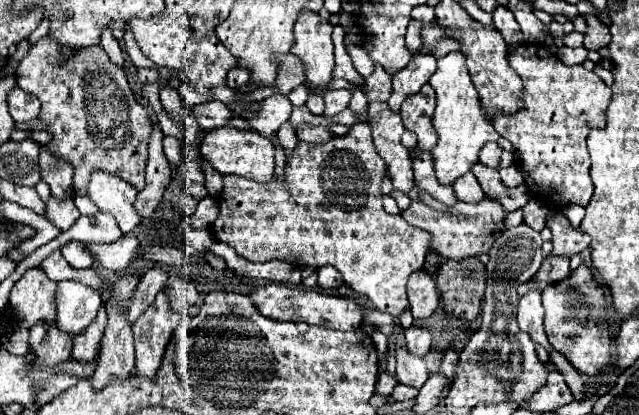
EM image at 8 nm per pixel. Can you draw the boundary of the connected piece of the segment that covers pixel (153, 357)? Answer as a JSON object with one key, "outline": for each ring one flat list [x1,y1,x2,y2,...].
{"outline":[[165,289,157,293,157,299,145,309,145,313,133,323,137,365,135,371,145,377,153,377,161,365,165,345,171,339,173,329,179,325,183,315,177,315,165,299]]}

